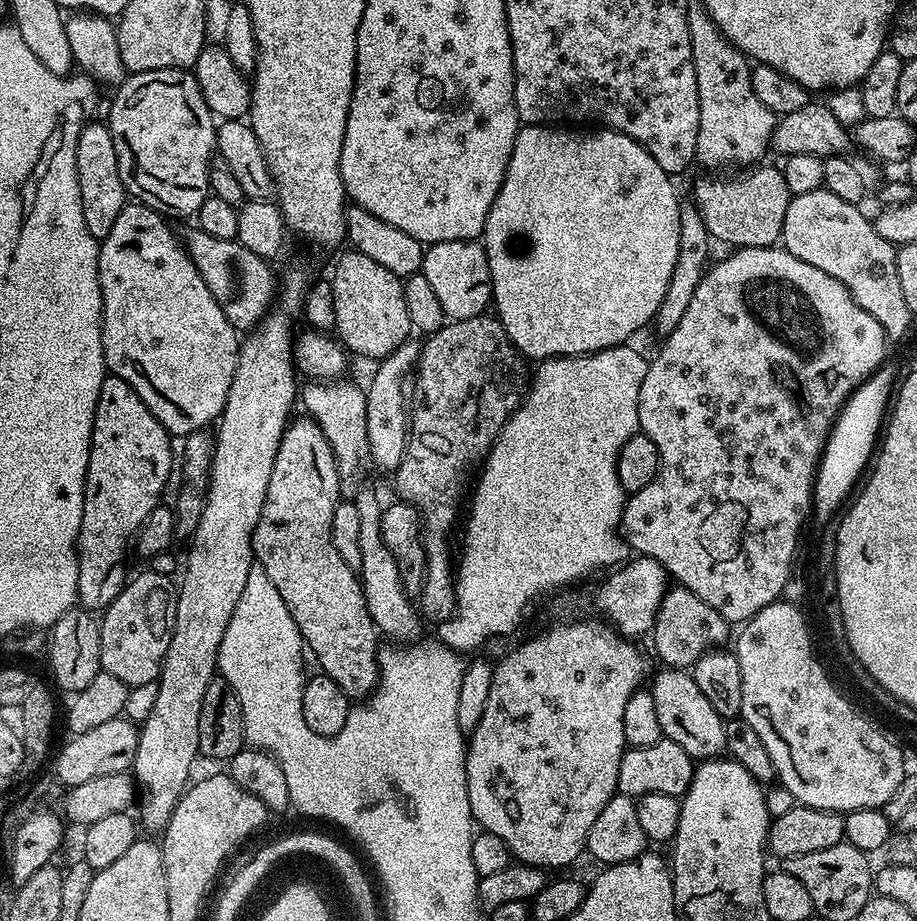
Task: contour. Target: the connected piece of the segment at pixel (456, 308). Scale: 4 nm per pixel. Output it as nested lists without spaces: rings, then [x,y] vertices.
[[[455,240],[427,245],[422,271],[434,295],[438,297],[438,302],[442,302],[442,310],[449,321],[469,320],[489,311],[492,304],[492,279],[483,243]]]

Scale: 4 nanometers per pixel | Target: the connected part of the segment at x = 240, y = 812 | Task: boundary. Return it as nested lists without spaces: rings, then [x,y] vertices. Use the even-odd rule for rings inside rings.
[[[227,774],[208,776],[195,784],[196,781],[181,796],[174,806],[174,814],[170,814],[170,822],[162,829],[166,888],[172,888],[174,904],[182,888],[182,876],[215,874],[219,877],[224,859],[270,819],[268,808],[254,794],[246,794]]]

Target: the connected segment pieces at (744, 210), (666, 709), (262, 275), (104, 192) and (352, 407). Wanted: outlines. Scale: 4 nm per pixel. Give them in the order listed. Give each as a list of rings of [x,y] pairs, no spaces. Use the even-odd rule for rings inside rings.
[[[752,166],[747,170],[737,171],[735,174],[737,176],[732,176],[729,180],[700,180],[696,184],[696,200],[694,200],[694,207],[699,210],[700,217],[702,218],[702,222],[706,226],[706,230],[708,231],[709,237],[713,241],[721,240],[724,244],[732,244],[733,249],[738,248],[771,248],[773,245],[777,243],[782,237],[782,226],[786,222],[786,206],[793,198],[793,194],[791,190],[786,186],[786,178],[784,177],[783,171],[779,167],[776,168],[760,168],[764,166]]]
[[[661,667],[659,671],[656,677],[655,675],[651,677],[653,680],[650,691],[654,698],[654,711],[658,713],[658,726],[662,726],[664,736],[678,742],[678,746],[682,746],[682,750],[686,750],[686,754],[690,754],[693,761],[699,762],[719,757],[726,749],[725,717],[720,716],[718,710],[714,710],[714,706],[710,706],[709,700],[702,695],[702,690],[698,690],[691,671],[666,667]]]
[[[198,226],[183,233],[182,243],[198,274],[202,274],[202,282],[206,282],[210,294],[214,294],[214,302],[222,306],[222,314],[226,314],[237,333],[247,333],[268,315],[276,292],[276,276],[269,261],[254,254],[254,250],[246,250],[237,239],[214,238],[214,234],[206,234],[206,230]]]
[[[89,122],[78,134],[76,143],[76,169],[78,190],[82,194],[82,218],[86,218],[86,230],[94,234],[96,241],[102,241],[114,226],[118,214],[126,203],[124,183],[118,174],[118,154],[114,154],[114,138],[110,138],[107,123]]]
[[[347,380],[308,382],[301,387],[300,402],[303,410],[322,430],[328,440],[339,468],[341,481],[348,482],[360,472],[365,460],[369,459],[368,435],[366,434],[365,391]]]

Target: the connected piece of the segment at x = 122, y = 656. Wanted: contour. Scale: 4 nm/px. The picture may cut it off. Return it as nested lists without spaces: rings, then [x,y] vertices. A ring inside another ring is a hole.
[[[140,572],[133,580],[131,577],[118,594],[118,598],[114,598],[114,602],[110,602],[99,617],[101,669],[114,674],[114,678],[131,687],[159,680],[166,650],[170,650],[170,638],[174,634],[177,595],[178,588],[174,580],[172,584],[171,578],[160,572]]]

